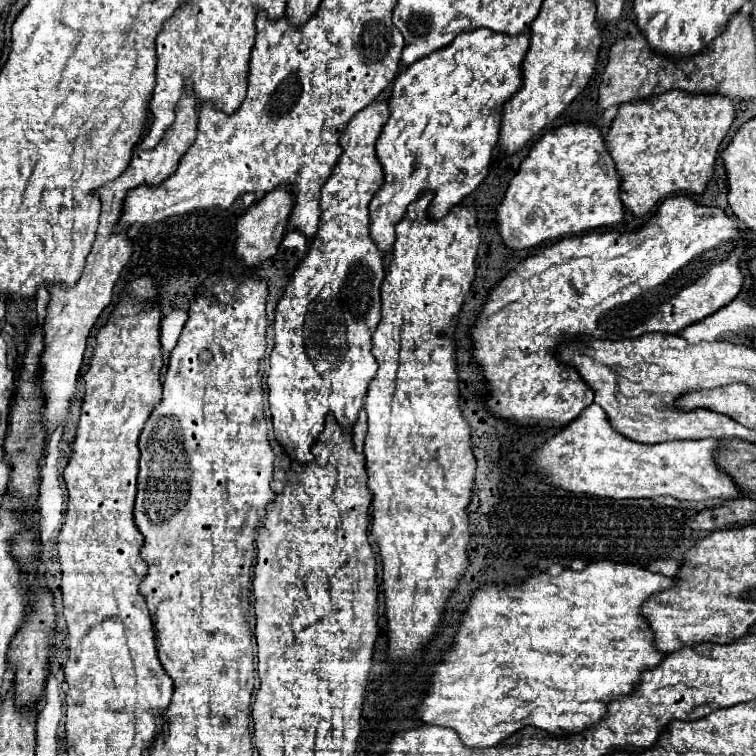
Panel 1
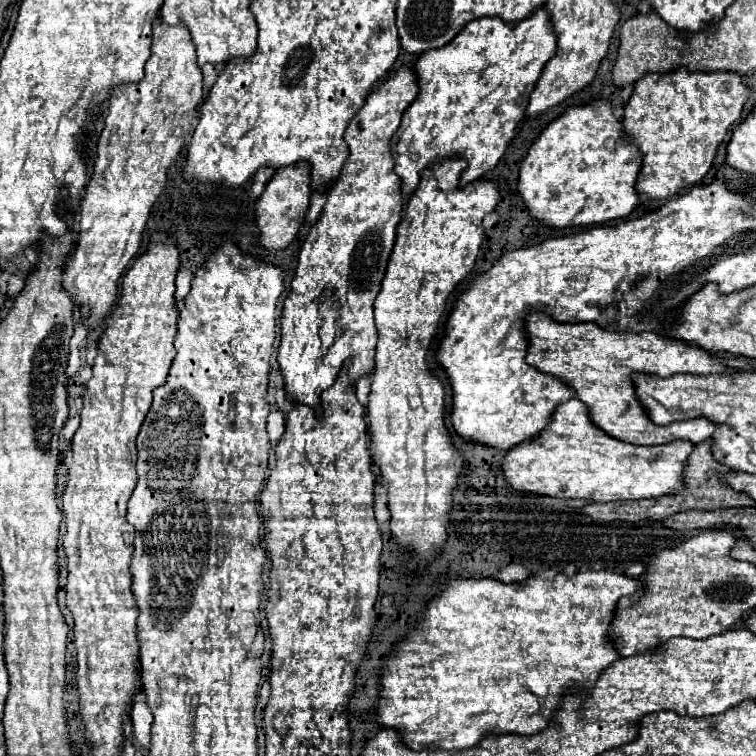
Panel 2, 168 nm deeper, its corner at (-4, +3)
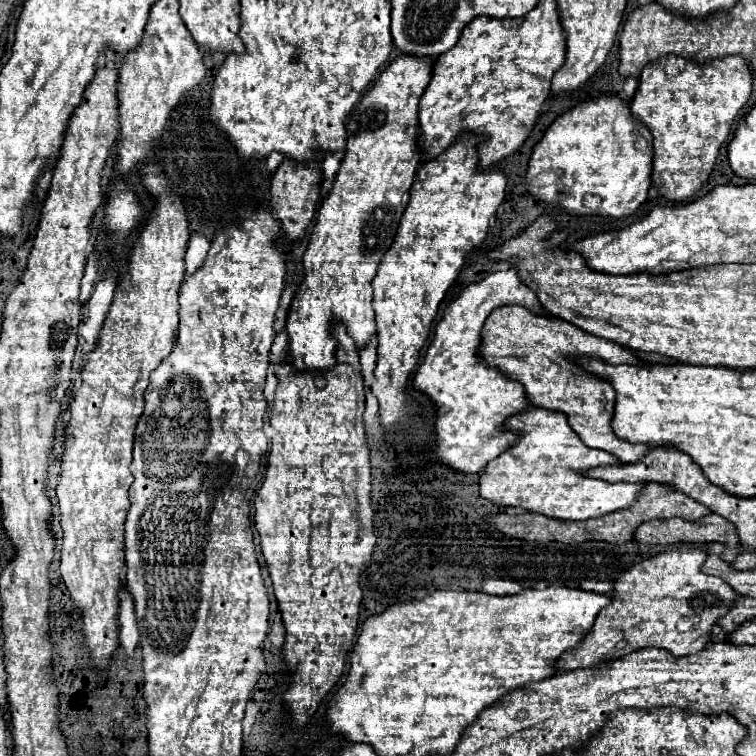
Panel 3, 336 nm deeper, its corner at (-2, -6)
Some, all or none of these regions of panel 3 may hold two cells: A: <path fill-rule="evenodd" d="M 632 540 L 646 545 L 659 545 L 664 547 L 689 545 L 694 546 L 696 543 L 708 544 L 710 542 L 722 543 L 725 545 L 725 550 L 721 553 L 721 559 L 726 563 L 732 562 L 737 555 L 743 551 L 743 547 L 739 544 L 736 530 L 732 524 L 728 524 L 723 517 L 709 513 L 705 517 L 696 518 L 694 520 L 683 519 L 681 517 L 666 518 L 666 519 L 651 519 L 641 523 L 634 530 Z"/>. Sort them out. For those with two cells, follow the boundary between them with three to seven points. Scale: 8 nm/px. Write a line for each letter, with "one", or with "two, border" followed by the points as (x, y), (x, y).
A: one

